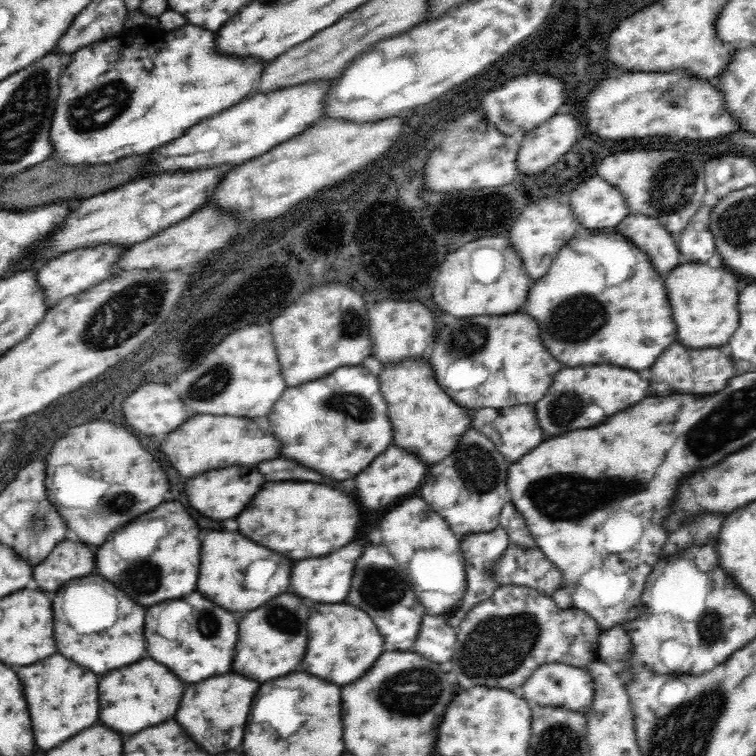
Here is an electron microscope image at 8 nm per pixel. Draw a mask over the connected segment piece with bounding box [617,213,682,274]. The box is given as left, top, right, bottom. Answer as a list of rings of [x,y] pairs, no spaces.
[[[630,214],[617,226],[617,231],[640,247],[662,274],[682,262],[678,237],[670,233],[658,218],[647,214]]]

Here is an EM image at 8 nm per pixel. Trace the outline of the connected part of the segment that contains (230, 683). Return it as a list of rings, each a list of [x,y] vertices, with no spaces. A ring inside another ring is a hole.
[[[238,674],[214,676],[214,678],[208,678],[204,682],[192,684],[192,686],[186,688],[184,700],[180,702],[180,710],[176,712],[176,720],[190,734],[190,738],[194,738],[208,752],[234,750],[242,742],[244,728],[246,728],[246,720],[248,720],[248,714],[250,714],[250,706],[254,702],[254,696],[258,692],[258,686],[260,686],[260,682],[248,680],[248,678],[238,676]],[[210,728],[212,728],[212,732],[214,732],[216,738],[220,738],[222,734],[228,734],[230,740],[222,748],[214,748],[206,740],[206,730],[210,730]]]

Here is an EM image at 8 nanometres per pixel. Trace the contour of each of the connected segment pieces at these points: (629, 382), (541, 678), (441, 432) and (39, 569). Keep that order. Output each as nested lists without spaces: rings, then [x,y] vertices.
[[[608,362],[592,364],[592,366],[588,364],[586,366],[563,366],[561,369],[542,400],[534,404],[541,429],[548,436],[564,434],[576,428],[594,426],[592,420],[584,418],[584,412],[588,406],[596,404],[604,410],[606,416],[610,416],[646,398],[648,386],[650,386],[650,382],[646,380],[648,376],[640,376],[636,370],[625,366],[614,366]]]
[[[550,662],[538,666],[520,687],[526,700],[539,706],[563,706],[568,710],[587,710],[594,698],[594,685],[585,667],[575,667],[564,663]]]
[[[406,358],[400,362],[390,362],[382,364],[378,380],[385,400],[388,400],[387,411],[393,426],[394,444],[402,446],[404,450],[414,450],[418,458],[427,464],[436,464],[442,458],[446,458],[458,444],[462,435],[472,426],[472,410],[467,406],[460,406],[452,397],[446,394],[437,381],[431,362],[418,358]]]
[[[60,542],[52,554],[34,568],[36,584],[42,590],[58,590],[72,578],[82,578],[96,570],[96,548],[82,542]]]

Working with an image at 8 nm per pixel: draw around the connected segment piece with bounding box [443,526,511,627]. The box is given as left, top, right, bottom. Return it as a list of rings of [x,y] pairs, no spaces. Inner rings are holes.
[[[498,526],[488,532],[477,532],[461,538],[461,549],[464,558],[464,571],[466,571],[466,590],[462,598],[450,606],[444,612],[444,618],[450,626],[457,627],[462,619],[474,608],[479,602],[490,598],[493,592],[499,587],[493,570],[502,554],[510,546],[509,534],[507,530]]]

